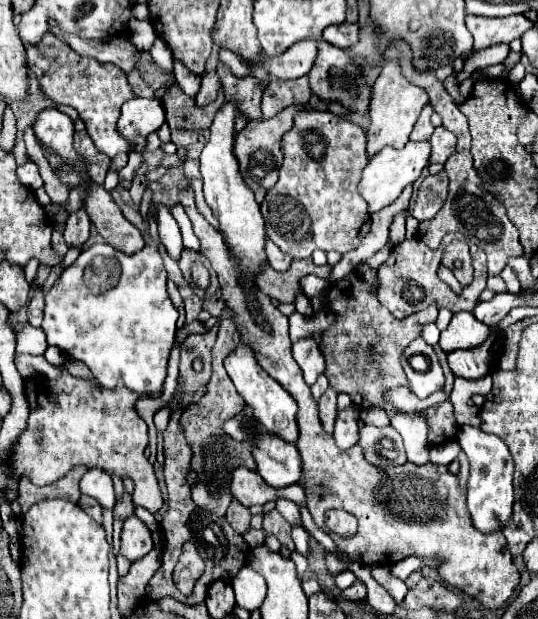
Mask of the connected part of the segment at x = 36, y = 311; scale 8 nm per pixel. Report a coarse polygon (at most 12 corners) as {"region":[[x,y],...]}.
{"region":[[34,278],[34,294],[28,302],[28,322],[42,324],[44,292]]}

